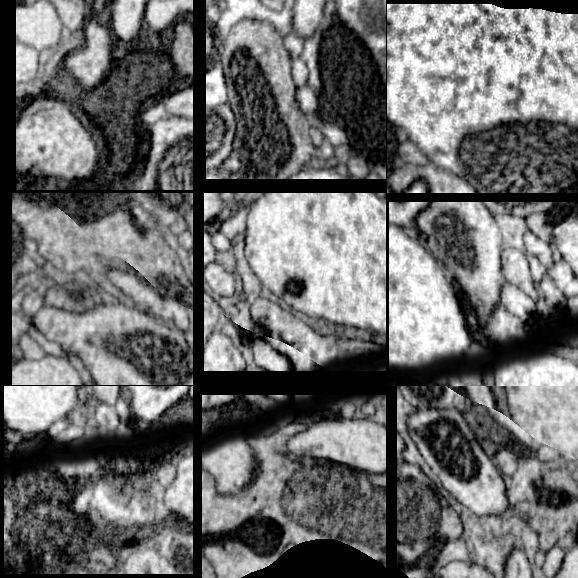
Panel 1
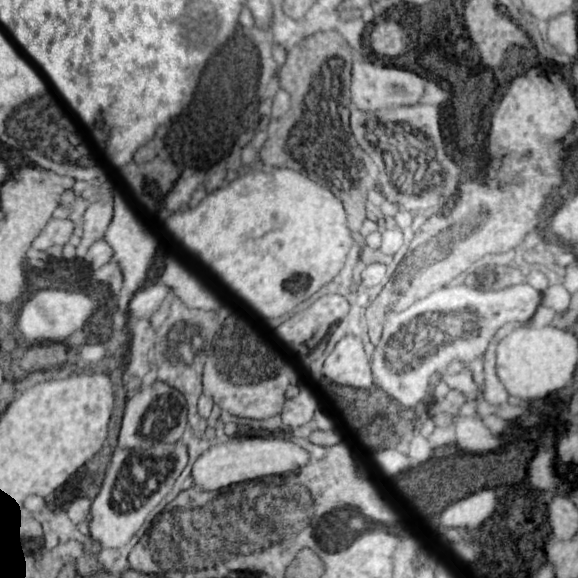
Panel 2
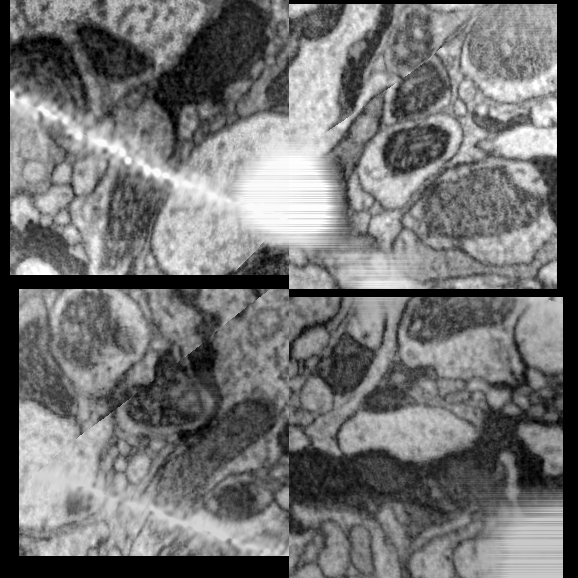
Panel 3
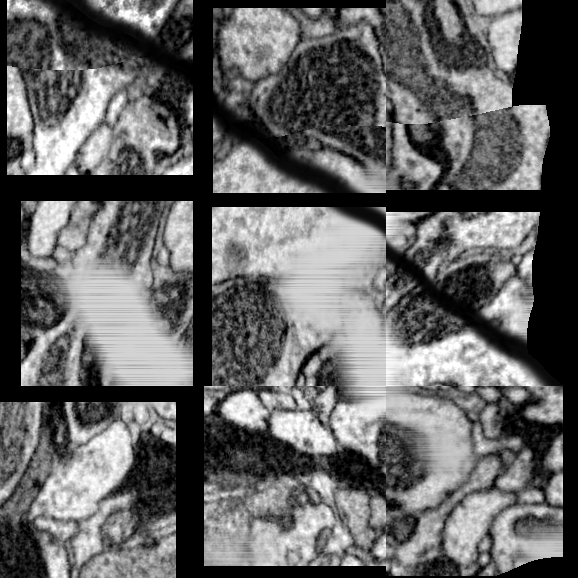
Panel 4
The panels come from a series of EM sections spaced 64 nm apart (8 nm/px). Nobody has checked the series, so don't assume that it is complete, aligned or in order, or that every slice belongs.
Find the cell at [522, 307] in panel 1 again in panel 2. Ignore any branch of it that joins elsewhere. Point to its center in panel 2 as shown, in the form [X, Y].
[99, 254]

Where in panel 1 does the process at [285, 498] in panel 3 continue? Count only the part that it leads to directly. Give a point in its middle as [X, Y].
[33, 302]

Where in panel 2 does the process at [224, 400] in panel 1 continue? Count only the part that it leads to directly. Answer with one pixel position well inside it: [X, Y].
[348, 363]

